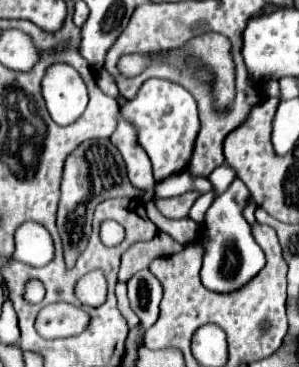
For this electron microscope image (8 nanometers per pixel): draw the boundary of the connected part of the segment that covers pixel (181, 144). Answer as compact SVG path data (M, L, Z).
M148 79L142 83L136 97L120 107L120 115L136 127L138 141L152 161L156 181L162 181L168 175L180 173L188 167L200 121L196 103L186 89L166 79Z

